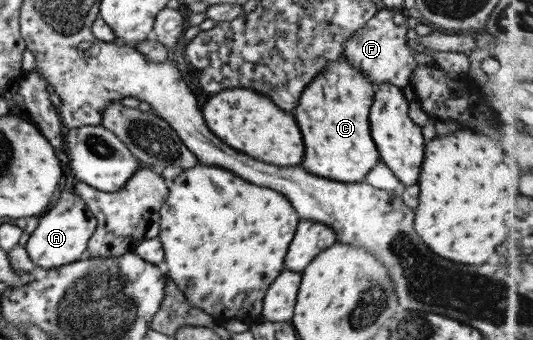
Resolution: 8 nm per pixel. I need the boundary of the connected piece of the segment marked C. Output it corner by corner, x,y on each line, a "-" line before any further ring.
344,56
328,62
310,83
302,90
298,105
294,109
294,119
302,133
304,141
304,159
302,167
312,171
312,175
336,180
342,183
360,183
371,167
379,161
377,147
369,132
369,107
374,95
373,83
357,68
344,59

